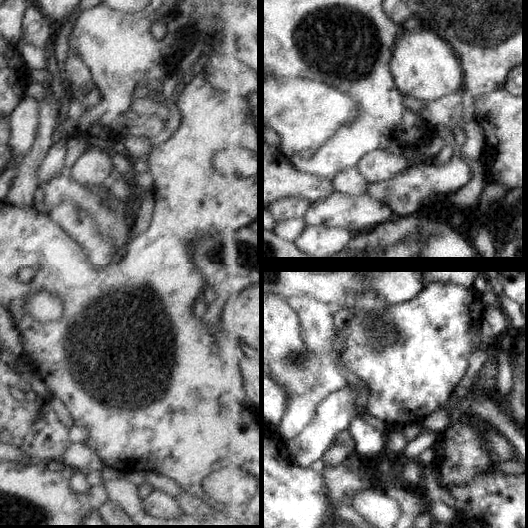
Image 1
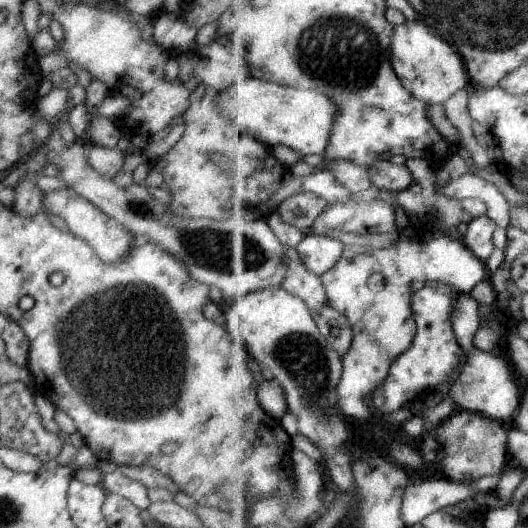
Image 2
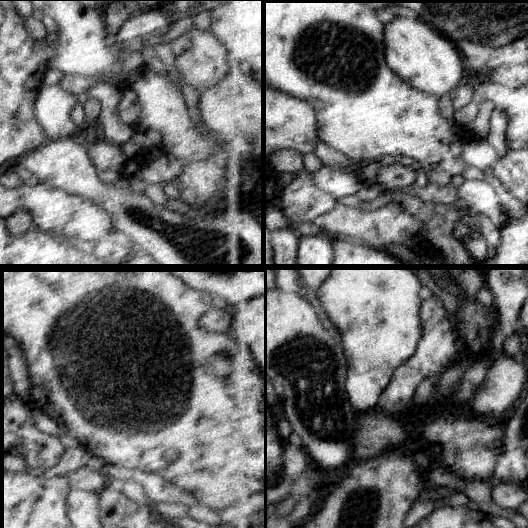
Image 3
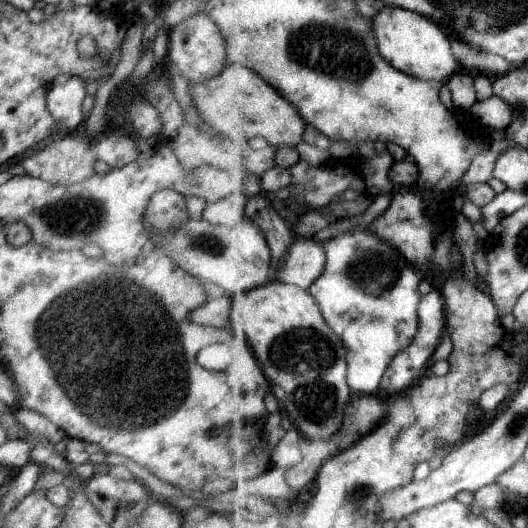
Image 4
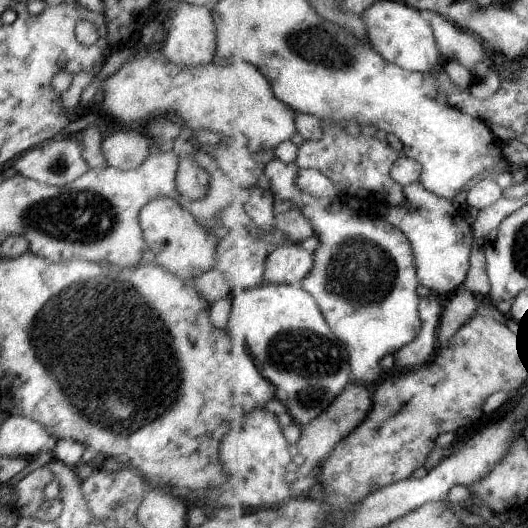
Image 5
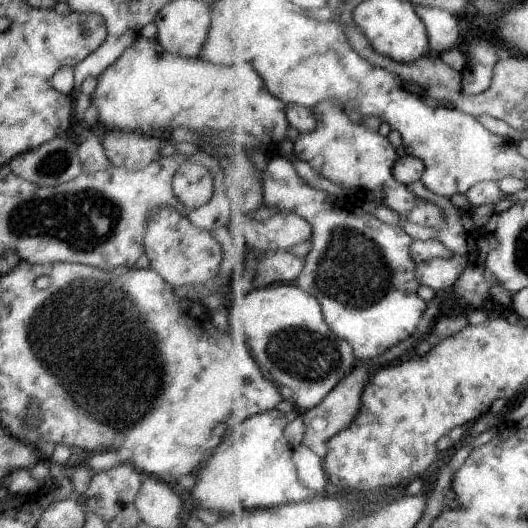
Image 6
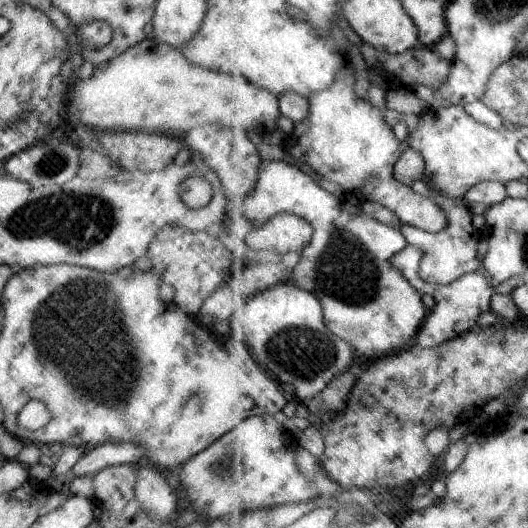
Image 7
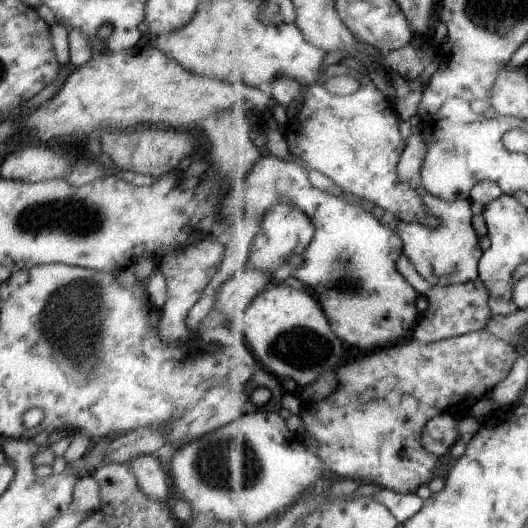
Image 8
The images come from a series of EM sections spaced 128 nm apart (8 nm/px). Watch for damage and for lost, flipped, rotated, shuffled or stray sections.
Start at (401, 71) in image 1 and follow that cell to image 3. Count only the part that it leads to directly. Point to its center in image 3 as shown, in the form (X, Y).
(421, 55)

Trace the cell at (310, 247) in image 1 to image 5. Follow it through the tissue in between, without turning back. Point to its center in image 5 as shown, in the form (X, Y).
(290, 264)

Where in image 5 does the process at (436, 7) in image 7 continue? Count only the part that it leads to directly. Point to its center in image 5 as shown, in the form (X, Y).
(455, 44)

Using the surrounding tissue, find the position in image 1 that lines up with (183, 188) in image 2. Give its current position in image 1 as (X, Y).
(175, 188)

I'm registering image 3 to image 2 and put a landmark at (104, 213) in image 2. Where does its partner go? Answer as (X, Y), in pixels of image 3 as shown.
(100, 214)

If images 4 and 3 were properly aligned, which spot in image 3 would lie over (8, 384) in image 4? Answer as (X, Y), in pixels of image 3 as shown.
(12, 391)

